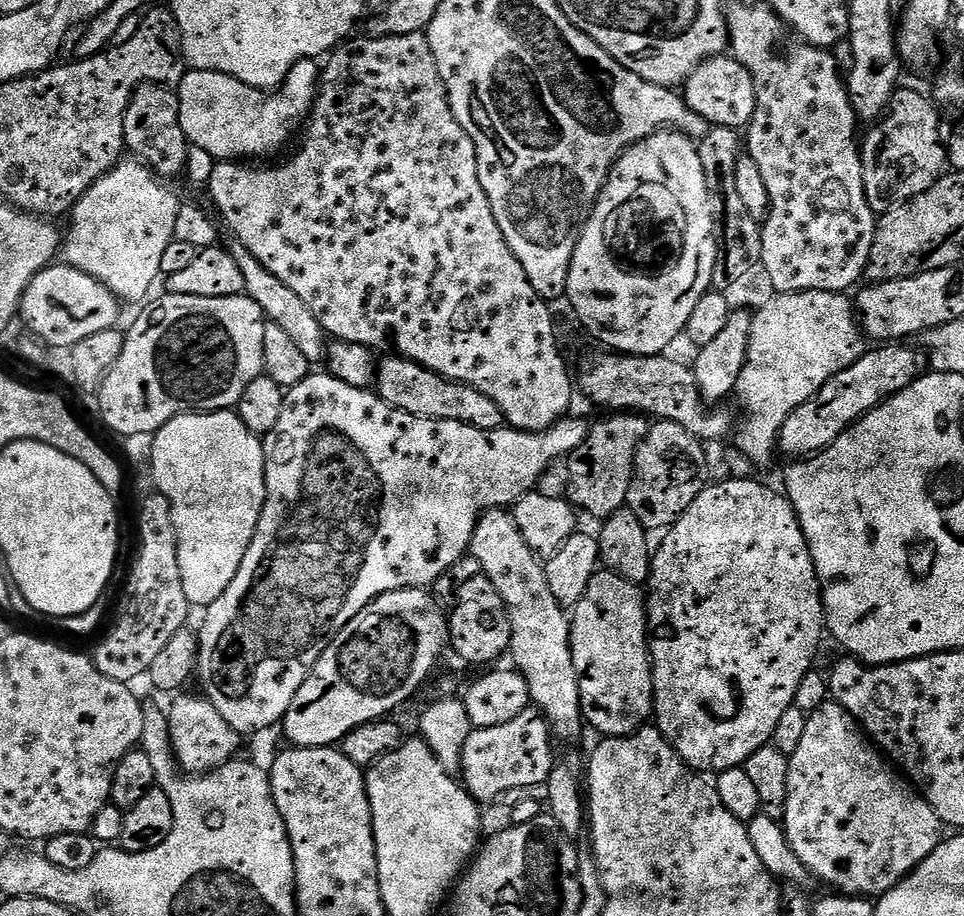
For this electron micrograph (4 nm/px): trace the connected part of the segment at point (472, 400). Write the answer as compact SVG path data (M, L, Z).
M388 354L376 366L375 391L380 399L392 408L409 412L431 420L453 420L474 426L478 430L494 430L505 423L502 410L486 394L474 390L465 384L444 379L437 372L423 368L418 362L408 360L399 354Z

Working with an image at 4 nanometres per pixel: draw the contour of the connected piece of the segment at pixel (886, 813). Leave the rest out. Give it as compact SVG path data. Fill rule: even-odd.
M835 702L808 713L798 750L788 758L784 833L809 873L852 898L879 898L907 878L942 839L938 814L873 745L856 717Z

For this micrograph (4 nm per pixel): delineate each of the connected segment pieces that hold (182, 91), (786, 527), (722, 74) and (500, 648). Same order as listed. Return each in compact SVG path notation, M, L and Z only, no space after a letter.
M315 59L300 60L292 69L284 83L280 85L278 90L269 91L267 94L263 88L255 88L254 86L246 86L246 82L239 80L237 76L227 76L221 72L210 72L207 70L188 70L185 71L182 82L178 85L178 95L180 98L180 125L186 134L189 145L193 149L201 148L208 156L213 156L213 161L216 162L252 162L255 161L255 156L272 156L275 152L280 152L292 140L292 135L301 131L302 125L307 121L311 111L312 104L316 101L316 90L320 83L321 69L316 68L317 61Z
M725 478L721 484L716 482L709 483L708 487L698 494L698 498L694 499L690 508L686 510L675 525L667 529L663 533L664 541L660 544L660 549L655 549L652 558L652 572L648 575L648 583L646 585L646 615L648 618L648 630L650 633L650 659L652 662L652 702L654 705L654 724L660 729L664 739L672 745L672 748L684 759L684 763L689 768L700 774L719 774L730 770L731 768L739 768L745 764L750 758L750 754L754 754L758 750L762 750L772 742L774 729L778 727L778 721L781 720L782 714L786 714L786 710L790 705L795 704L796 695L798 694L798 682L802 682L802 678L806 678L808 672L813 671L816 660L816 651L820 648L820 639L826 636L826 621L824 618L824 594L820 590L820 580L816 577L816 567L812 561L812 555L808 549L808 543L804 537L804 532L800 528L800 519L796 517L796 512L792 508L792 503L788 501L787 495L775 492L772 488L767 488L764 484L759 484L756 478L739 480L733 478Z
M728 54L711 56L700 63L684 81L682 95L694 114L706 118L709 125L717 128L747 129L756 109L754 82L746 66L742 66Z
M482 574L478 578L470 578L470 582L466 582L466 586L456 592L452 606L448 620L450 648L466 663L491 665L496 662L491 660L498 659L503 652L505 655L511 649L512 627L508 607L502 602L502 594L494 590L494 582L490 582L488 576Z

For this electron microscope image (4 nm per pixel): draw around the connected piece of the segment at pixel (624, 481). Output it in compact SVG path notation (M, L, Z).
M612 414L609 420L601 424L593 423L582 446L575 448L567 457L568 493L567 499L581 513L607 518L619 512L627 502L632 471L635 464L635 452L646 438L649 421L640 414Z

